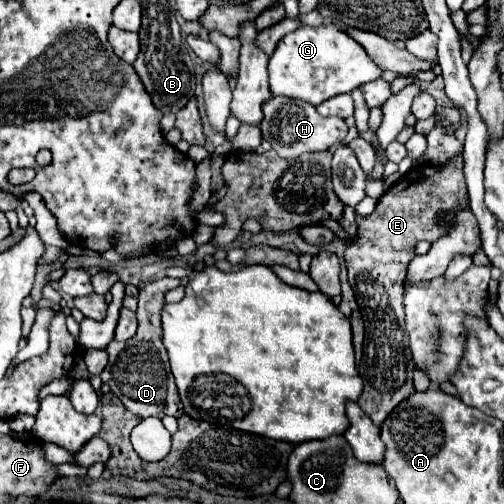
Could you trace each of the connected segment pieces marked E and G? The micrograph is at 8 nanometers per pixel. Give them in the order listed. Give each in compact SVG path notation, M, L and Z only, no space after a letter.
M459 154L447 160L447 164L419 162L379 198L373 214L357 216L357 236L345 250L349 284L365 322L365 344L359 364L365 388L357 404L377 426L397 404L415 392L415 364L411 360L411 350L407 348L403 308L403 280L407 264L415 256L417 242L435 242L447 236L455 224L457 212L467 204L469 196L463 180L463 160Z
M335 24L297 28L295 32L281 38L269 60L271 94L305 100L313 106L319 106L337 94L351 92L365 82L377 80L379 76L381 68L367 56L363 46L359 46L359 42L355 42Z

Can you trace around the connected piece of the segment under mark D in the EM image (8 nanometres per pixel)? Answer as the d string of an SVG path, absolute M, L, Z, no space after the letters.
M161 278L155 282L149 282L139 292L139 308L137 308L137 320L139 328L137 334L125 342L115 342L111 348L107 346L109 364L101 374L103 384L111 388L111 392L125 404L125 408L141 418L147 416L181 416L183 404L179 400L177 386L173 382L173 374L169 368L167 350L161 342L161 308L163 308L163 294L171 288L179 286L177 278Z

